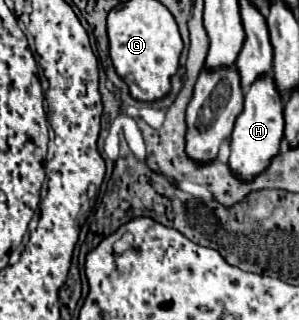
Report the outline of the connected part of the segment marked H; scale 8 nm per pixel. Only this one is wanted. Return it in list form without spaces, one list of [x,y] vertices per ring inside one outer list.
[[[261,76],[247,92],[245,92],[245,108],[235,120],[235,128],[231,134],[231,156],[229,170],[241,182],[253,182],[259,174],[267,170],[271,158],[279,154],[283,138],[283,98],[275,90],[275,82],[271,76]]]

